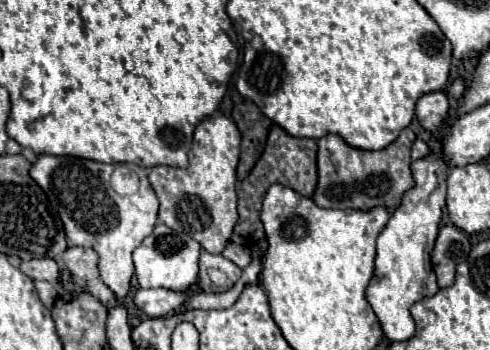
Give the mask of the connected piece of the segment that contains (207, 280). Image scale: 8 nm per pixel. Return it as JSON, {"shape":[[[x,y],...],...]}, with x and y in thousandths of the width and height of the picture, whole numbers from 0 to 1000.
{"shape":[[[424,717],[408,723],[408,786],[404,814],[416,837],[457,837],[478,820],[490,797],[494,769],[453,729],[433,729]]]}

